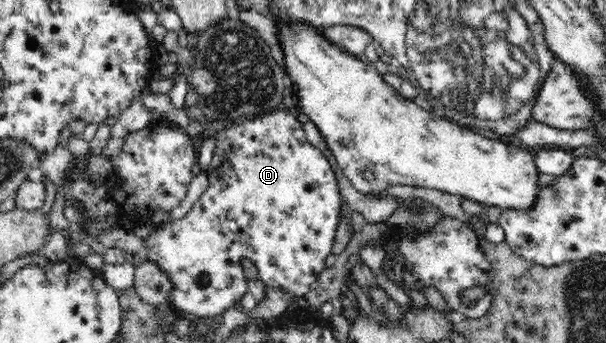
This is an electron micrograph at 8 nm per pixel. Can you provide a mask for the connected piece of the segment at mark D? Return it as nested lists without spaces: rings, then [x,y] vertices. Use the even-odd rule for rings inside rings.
[[[277,108],[277,110],[268,113],[263,117],[256,117],[254,120],[243,120],[241,124],[232,125],[230,128],[224,129],[219,135],[215,136],[216,149],[212,161],[205,171],[209,179],[209,187],[189,212],[180,219],[163,224],[162,227],[155,228],[155,232],[143,239],[143,252],[147,252],[146,258],[142,257],[140,261],[151,261],[159,265],[159,270],[167,275],[167,279],[171,279],[171,302],[175,308],[191,312],[199,318],[209,318],[209,316],[219,316],[223,314],[227,308],[231,308],[235,302],[240,302],[239,298],[249,291],[245,284],[244,276],[245,268],[243,260],[249,260],[253,264],[253,269],[259,274],[265,286],[273,288],[281,288],[296,298],[304,298],[305,294],[311,290],[311,285],[319,278],[321,271],[325,269],[325,258],[331,253],[333,248],[333,238],[337,232],[337,224],[341,217],[341,204],[344,199],[341,195],[340,182],[337,182],[337,175],[329,163],[329,159],[323,154],[323,151],[313,146],[303,131],[301,116],[297,116],[292,108]],[[199,276],[207,276],[207,286],[199,284]]]

